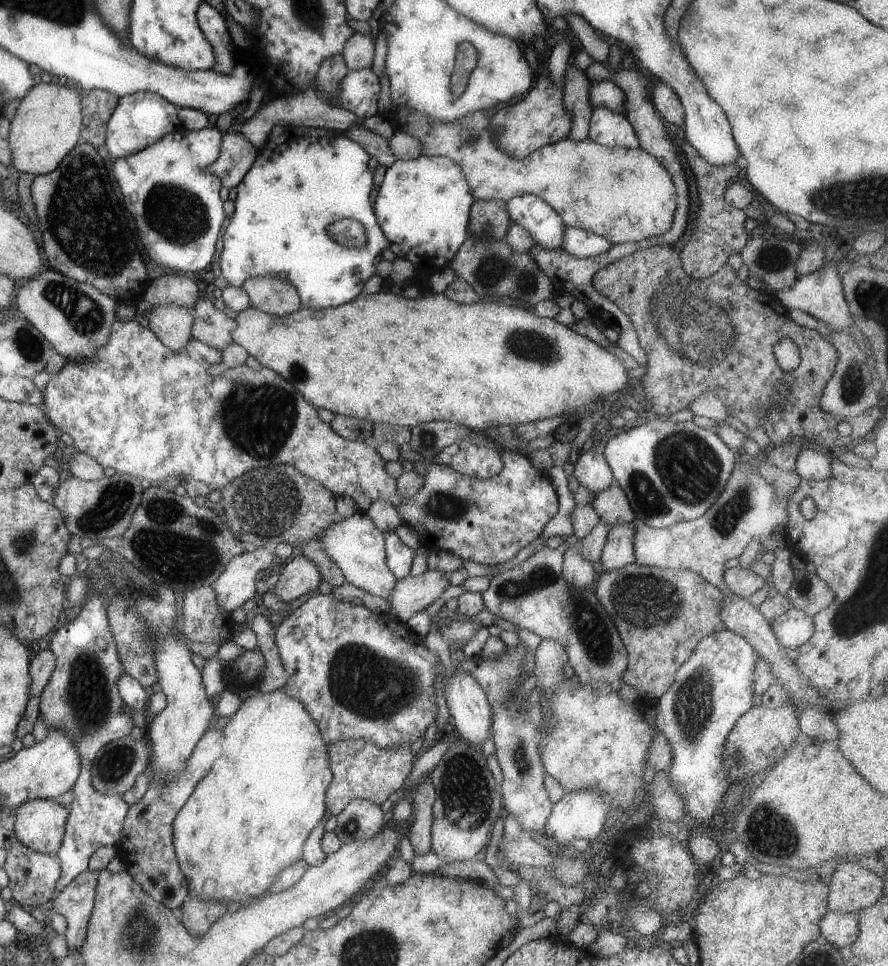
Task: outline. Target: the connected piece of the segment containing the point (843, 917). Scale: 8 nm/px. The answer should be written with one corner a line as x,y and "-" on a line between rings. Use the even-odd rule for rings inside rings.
828,911
819,922
821,939
835,947
852,946
859,937
858,918
853,913

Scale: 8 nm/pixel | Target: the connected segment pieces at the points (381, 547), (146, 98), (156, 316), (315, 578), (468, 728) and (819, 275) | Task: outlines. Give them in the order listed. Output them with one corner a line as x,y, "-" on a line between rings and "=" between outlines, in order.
362,510
330,525
315,541
344,573
345,580
374,596
385,598
394,588
396,577
386,564
385,534
=
138,91
119,97
118,104
107,124
105,144
111,156
116,159
124,158
158,142
168,133
179,131
182,124
178,116
178,109
179,107
175,104
155,92
=
174,303
155,305
147,314
153,333
174,352
187,347
191,339
192,309
=
296,551
284,564
273,593
280,600
289,603
318,589
322,579
318,565
302,552
=
460,667
457,674
454,674
454,671
452,673
453,676
446,686
446,696
444,697
449,707
452,725
458,729
466,742
474,747
482,746
482,743
492,736
493,710
491,709
491,700
487,698
481,684
477,683
471,675
462,671
=
827,258
826,262
812,274
798,278
793,288
776,293
776,296
783,301
783,306
788,310
798,309
811,314
817,320
826,322
832,332
846,332
853,323
849,304
845,297
842,277

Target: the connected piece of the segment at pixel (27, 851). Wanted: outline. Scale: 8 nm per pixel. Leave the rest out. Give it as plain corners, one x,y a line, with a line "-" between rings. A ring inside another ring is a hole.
17,842
7,852
3,870
9,877
9,887
13,898
12,903
26,909
45,908
56,895
56,883
61,875
61,864
53,860
54,856
45,855

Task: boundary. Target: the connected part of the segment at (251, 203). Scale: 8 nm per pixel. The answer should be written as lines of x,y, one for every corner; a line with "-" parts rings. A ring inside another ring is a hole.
286,126
283,129
282,134
267,140
264,148
259,151
259,155
256,157
254,164
248,169
248,172
240,181
240,184
236,185
238,193
235,200
235,210
224,235
225,246
221,253
221,259
219,260
221,274
226,278
228,284
233,287
241,287
244,281
250,277
277,277
278,279
283,279
297,290
301,298
301,306
304,308
330,308
330,306
346,304
346,302
354,300
354,298
362,292
364,282
366,282
372,274
376,274
374,258
376,258
378,254
382,254
389,246
389,240
378,224
378,219
374,214
372,202
370,201
370,191
372,190
372,186
374,186
374,182
372,181
374,174
368,167
368,160
370,160
371,156
364,150
364,147
359,142
352,140
344,133
336,134
334,131
322,127
-
340,219
356,219
365,226
367,241
361,249
345,247
339,242
332,240
327,226

